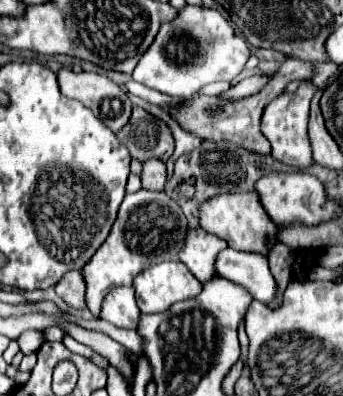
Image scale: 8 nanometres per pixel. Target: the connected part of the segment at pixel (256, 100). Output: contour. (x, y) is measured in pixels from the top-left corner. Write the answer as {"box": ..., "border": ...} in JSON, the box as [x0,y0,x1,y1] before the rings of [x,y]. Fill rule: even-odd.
{"box":[168,58,312,156],"border":[[[288,58],[278,74],[254,96],[248,96],[248,98],[240,98],[236,102],[232,100],[226,100],[226,98],[218,98],[218,96],[204,96],[204,94],[196,94],[194,98],[190,100],[184,100],[182,104],[174,106],[168,110],[168,114],[180,124],[182,130],[198,136],[200,140],[228,140],[228,142],[234,142],[242,148],[248,148],[248,150],[254,150],[258,154],[264,154],[268,156],[270,154],[270,146],[264,138],[264,134],[260,132],[260,116],[262,116],[262,110],[264,106],[274,98],[278,96],[280,92],[284,92],[284,88],[292,82],[292,80],[306,80],[308,76],[312,74],[312,68],[308,62],[300,62],[300,60],[294,60],[294,58]]]}

